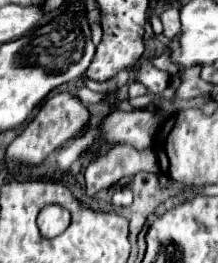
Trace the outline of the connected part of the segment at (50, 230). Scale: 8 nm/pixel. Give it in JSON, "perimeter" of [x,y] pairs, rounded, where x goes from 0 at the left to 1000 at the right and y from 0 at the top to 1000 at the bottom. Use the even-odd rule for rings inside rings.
{"perimeter":[[[211,783],[174,814],[174,867],[211,905],[284,890],[321,852],[321,806],[275,783]]]}

